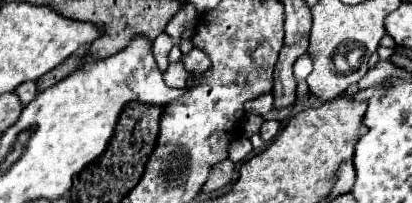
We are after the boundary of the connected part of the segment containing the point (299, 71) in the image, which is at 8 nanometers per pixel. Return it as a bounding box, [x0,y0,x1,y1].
[294,53,312,83]

